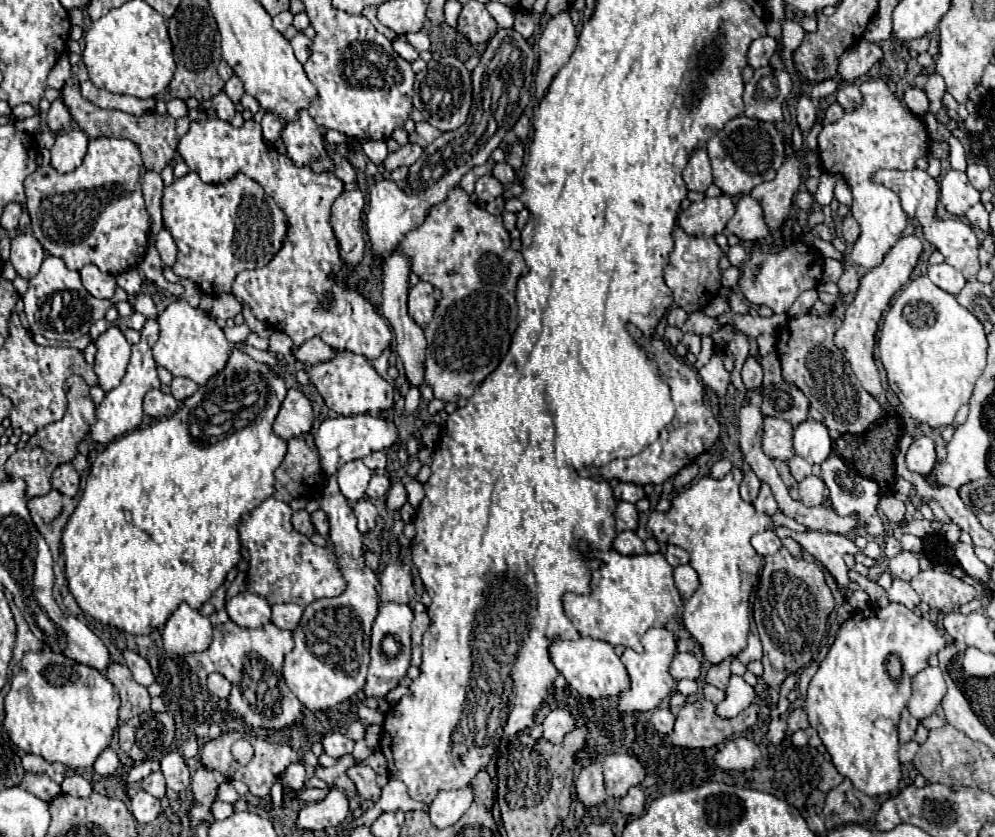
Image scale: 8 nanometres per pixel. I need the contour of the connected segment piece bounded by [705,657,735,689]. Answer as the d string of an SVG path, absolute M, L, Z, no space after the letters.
M727 657L725 661L721 661L721 663L717 663L717 665L709 665L707 675L705 675L705 681L707 681L709 685L715 685L715 687L719 687L719 689L725 689L725 687L727 687L727 681L729 681L729 675L731 675L729 665L731 665L733 659L735 659L735 657Z

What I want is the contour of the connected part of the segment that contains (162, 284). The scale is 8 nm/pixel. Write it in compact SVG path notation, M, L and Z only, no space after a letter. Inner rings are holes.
M154 245L153 247L148 246L145 257L138 267L138 272L143 281L151 281L157 288L168 290L174 296L183 296L184 288L181 285L165 279L162 271L162 261Z

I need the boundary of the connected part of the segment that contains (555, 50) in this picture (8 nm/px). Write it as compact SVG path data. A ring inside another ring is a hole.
M563 11L551 17L547 23L547 29L539 39L539 69L535 77L537 101L543 99L553 77L569 61L575 47L577 47L577 31L571 23L569 13Z

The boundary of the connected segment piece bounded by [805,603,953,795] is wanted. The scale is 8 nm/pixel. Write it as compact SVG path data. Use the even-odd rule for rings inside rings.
M889 603L887 607L867 607L851 615L839 629L835 643L831 645L827 657L819 665L817 673L809 683L809 693L805 699L805 711L809 717L811 727L819 733L823 745L831 753L831 759L837 771L843 777L849 777L855 787L867 795L895 795L899 789L901 779L901 763L899 763L899 741L897 741L897 723L901 719L901 711L905 709L911 697L911 681L913 677L929 667L929 657L937 655L943 647L951 645L953 641L947 639L937 631L937 627L915 615L901 603ZM895 653L901 657L903 663L903 677L901 681L893 681L885 669L887 657Z

